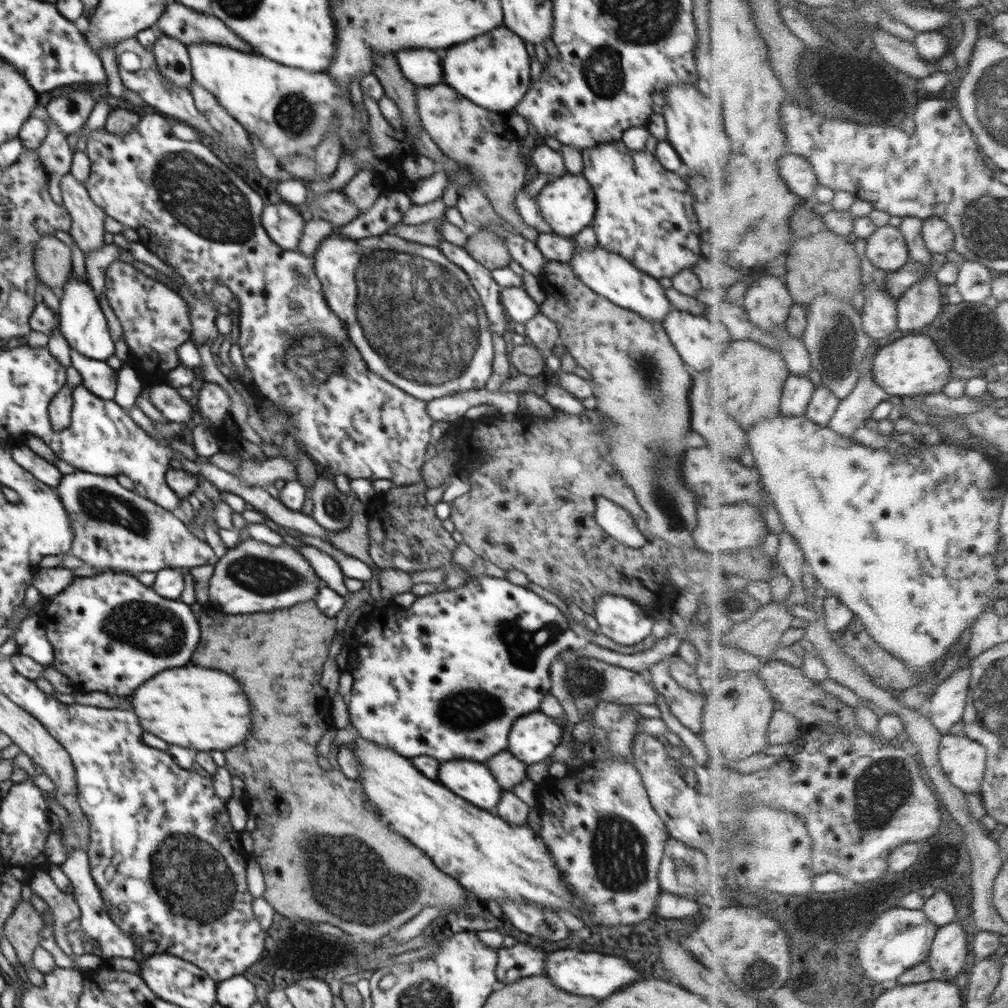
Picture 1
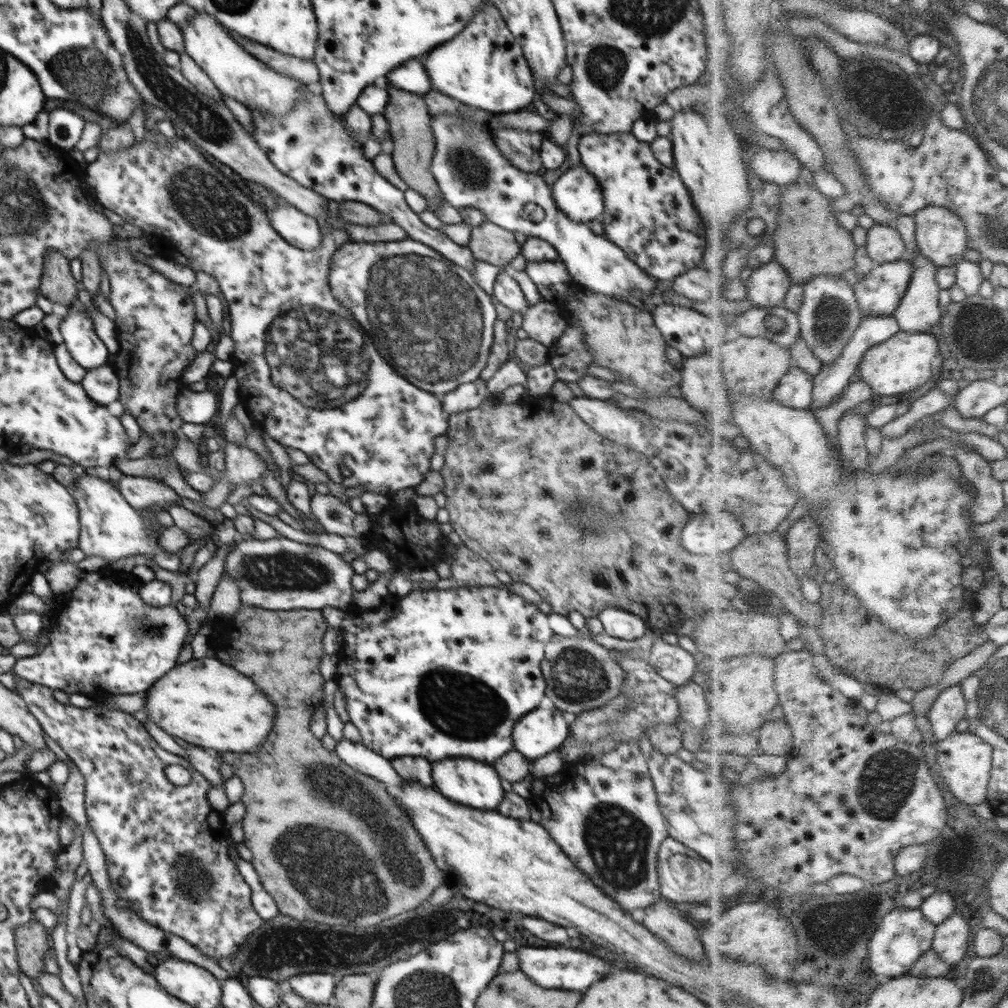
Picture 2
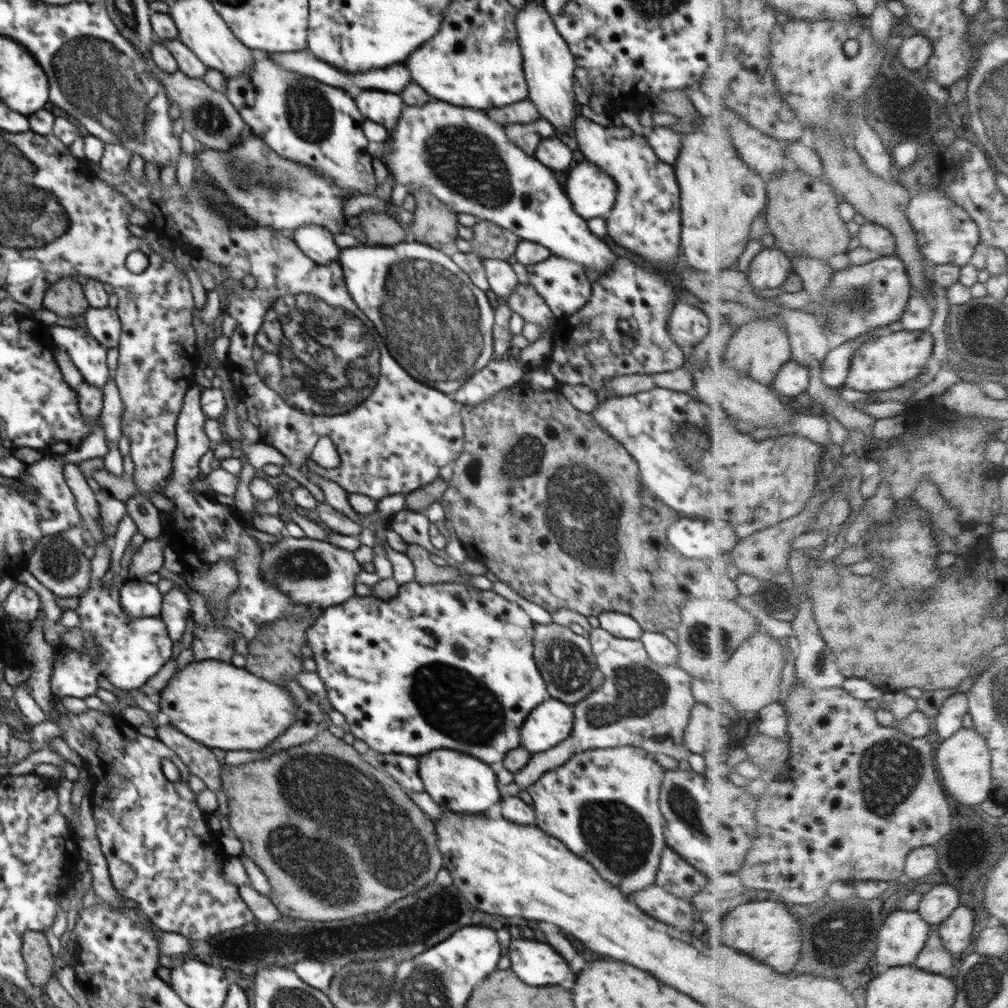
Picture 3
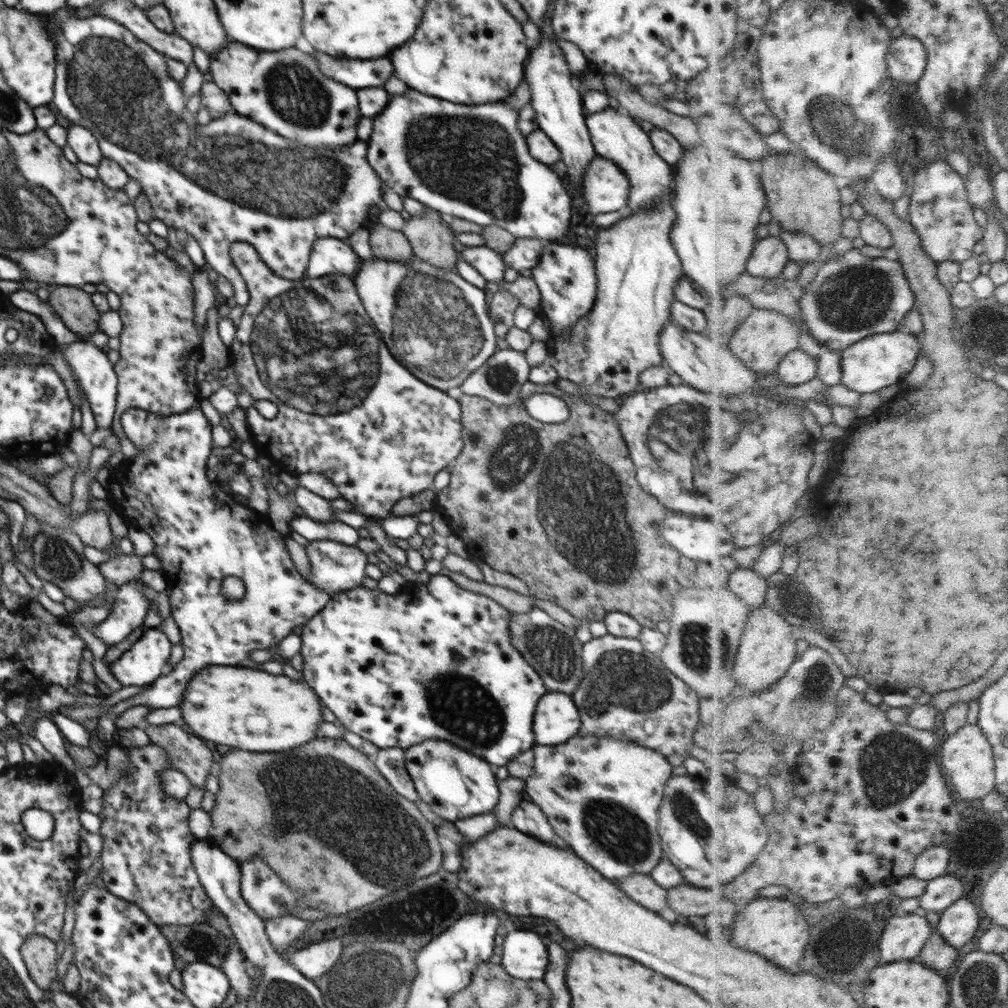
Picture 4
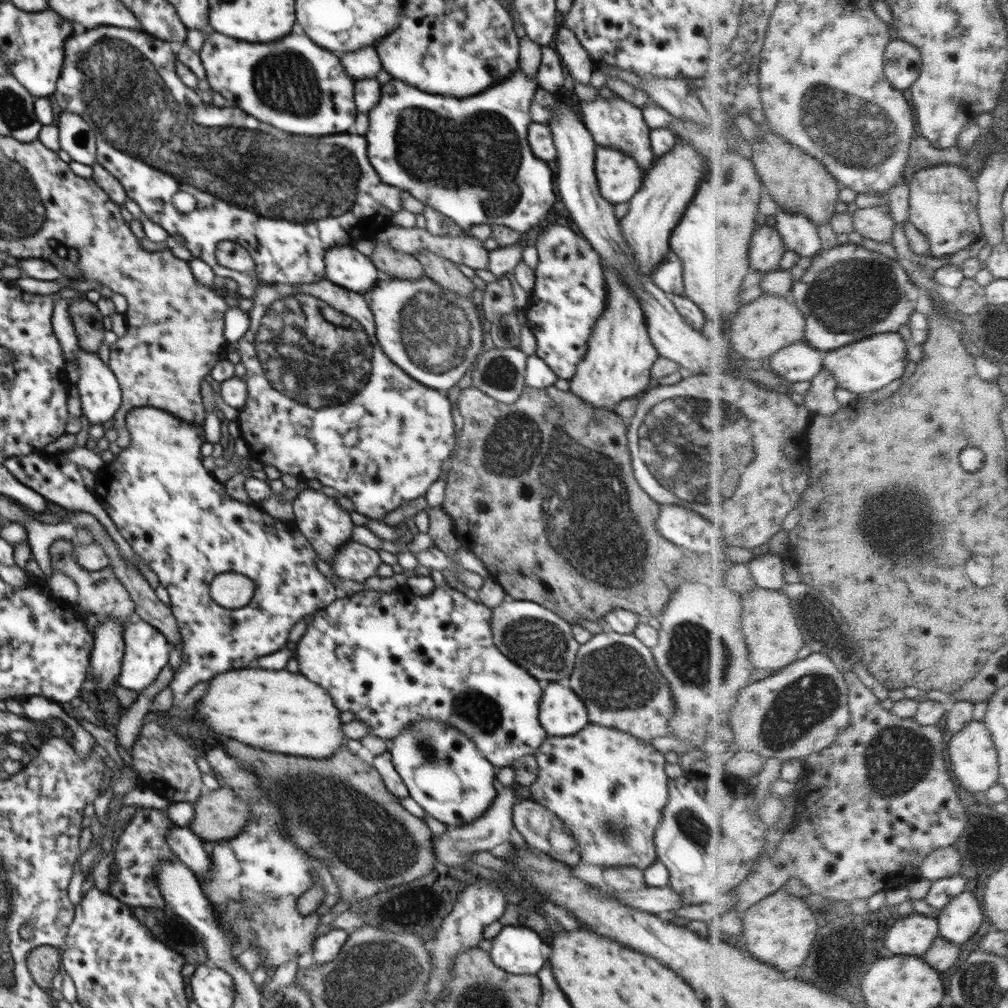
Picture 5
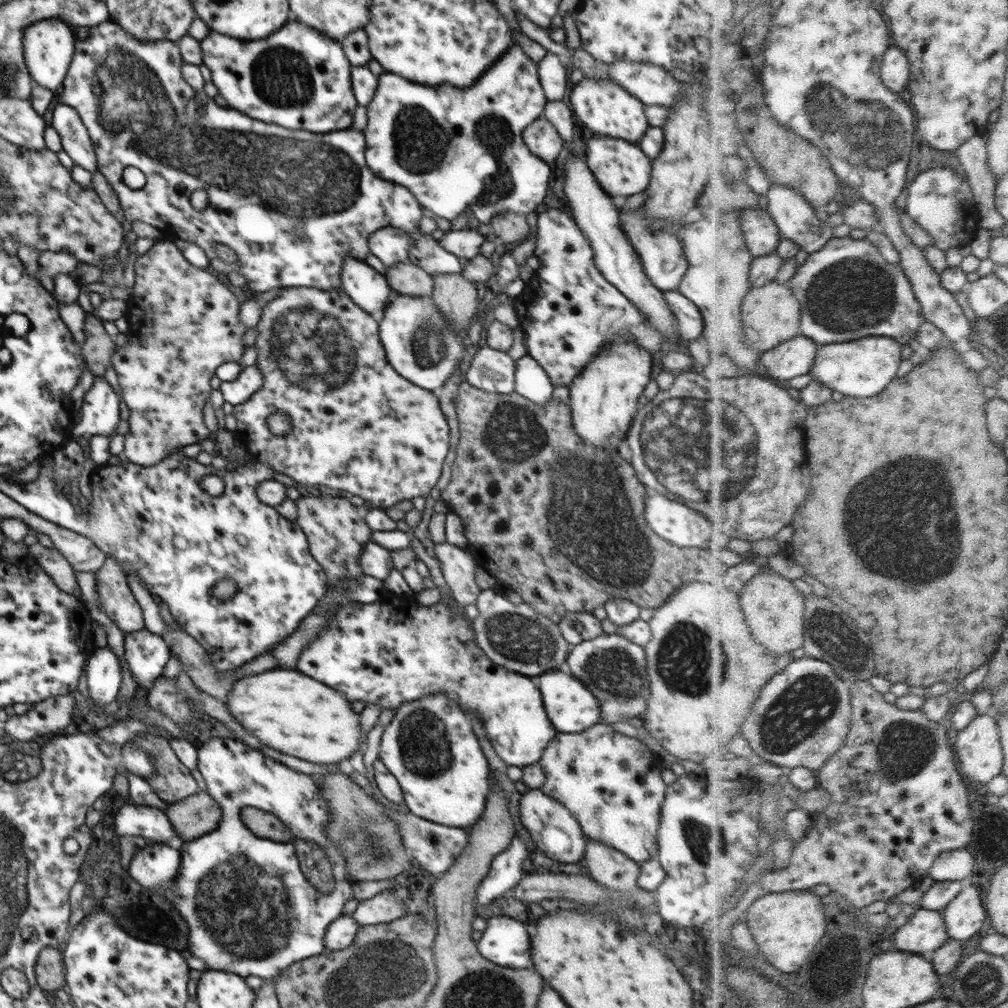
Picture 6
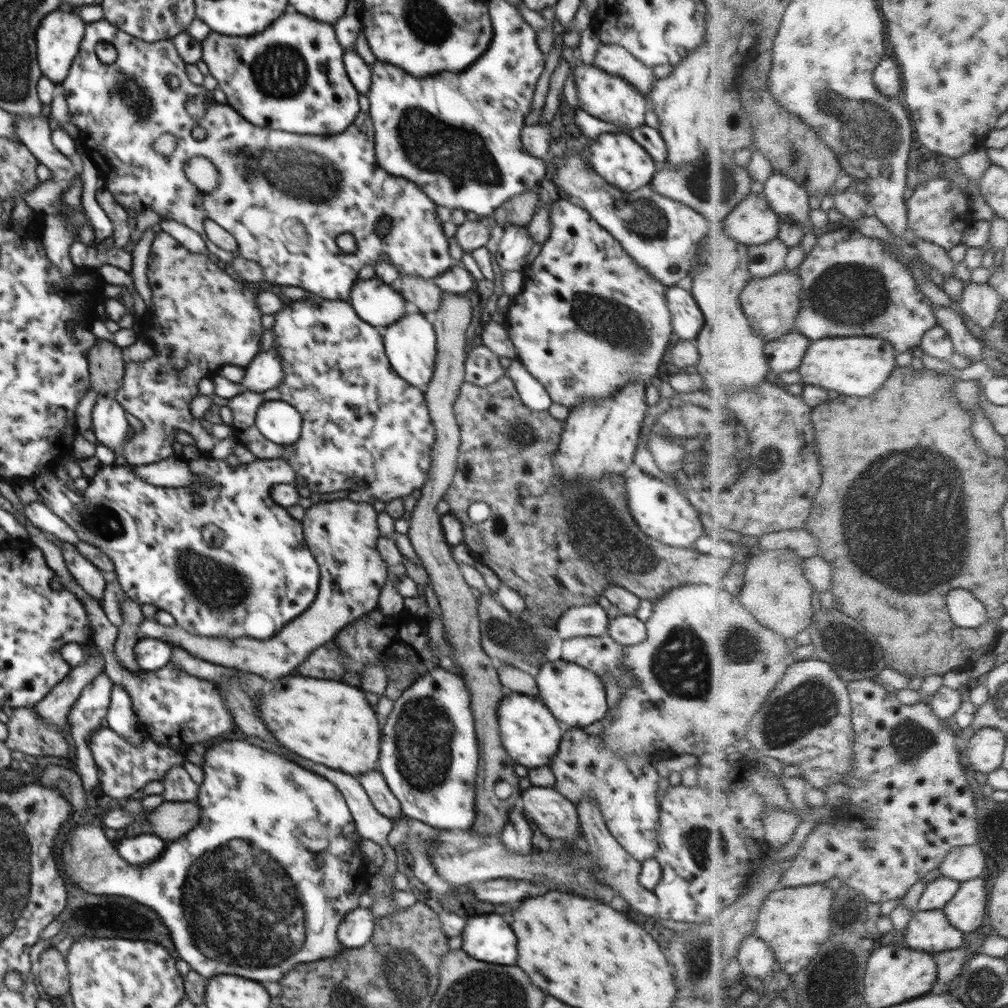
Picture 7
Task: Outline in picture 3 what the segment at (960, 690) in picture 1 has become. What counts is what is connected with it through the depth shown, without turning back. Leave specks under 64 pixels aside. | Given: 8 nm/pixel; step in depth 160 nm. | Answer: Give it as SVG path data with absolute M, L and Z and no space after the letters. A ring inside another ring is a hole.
M958 693L951 696L940 711L937 728L939 736L952 738L961 728L964 728L964 718L971 714L969 693Z

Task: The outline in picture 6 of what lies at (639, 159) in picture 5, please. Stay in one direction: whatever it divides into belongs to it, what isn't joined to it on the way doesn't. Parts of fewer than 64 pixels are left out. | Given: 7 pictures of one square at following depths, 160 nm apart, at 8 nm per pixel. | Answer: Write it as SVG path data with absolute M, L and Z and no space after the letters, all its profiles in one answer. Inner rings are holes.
M585 77L573 86L569 100L575 120L588 135L620 138L636 145L648 131L649 123L643 110L645 106L643 102L611 79L588 79Z

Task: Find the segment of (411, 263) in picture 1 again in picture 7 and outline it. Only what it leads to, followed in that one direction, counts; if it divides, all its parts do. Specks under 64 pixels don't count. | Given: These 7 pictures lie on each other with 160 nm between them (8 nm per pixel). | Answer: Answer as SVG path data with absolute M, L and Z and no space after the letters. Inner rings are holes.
M412 312L404 313L396 322L380 329L386 356L395 373L425 392L433 375L437 355L437 336L433 324L423 313Z

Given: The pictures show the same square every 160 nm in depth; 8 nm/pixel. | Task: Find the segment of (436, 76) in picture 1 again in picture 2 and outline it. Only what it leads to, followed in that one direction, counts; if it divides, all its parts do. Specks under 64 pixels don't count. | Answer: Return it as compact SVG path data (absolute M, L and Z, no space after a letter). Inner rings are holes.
M410 58L400 66L393 68L384 78L384 82L400 90L424 96L433 89L433 86L423 63L422 58Z

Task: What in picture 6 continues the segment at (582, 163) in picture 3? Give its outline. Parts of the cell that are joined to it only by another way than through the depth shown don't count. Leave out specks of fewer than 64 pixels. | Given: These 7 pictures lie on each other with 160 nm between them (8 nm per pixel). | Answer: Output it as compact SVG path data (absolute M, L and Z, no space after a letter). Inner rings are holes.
M588 135L585 160L603 192L610 198L630 197L646 191L652 176L652 161L644 155L638 144L620 138Z

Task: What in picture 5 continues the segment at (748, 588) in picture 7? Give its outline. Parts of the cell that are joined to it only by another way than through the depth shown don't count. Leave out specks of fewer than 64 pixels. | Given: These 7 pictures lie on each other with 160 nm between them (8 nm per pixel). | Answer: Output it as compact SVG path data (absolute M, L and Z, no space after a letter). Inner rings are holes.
M758 587L754 592L744 594L743 602L745 634L752 650L754 665L758 669L770 670L772 675L776 675L798 661L798 654L807 643L798 623L798 616L792 607L792 599L783 589Z

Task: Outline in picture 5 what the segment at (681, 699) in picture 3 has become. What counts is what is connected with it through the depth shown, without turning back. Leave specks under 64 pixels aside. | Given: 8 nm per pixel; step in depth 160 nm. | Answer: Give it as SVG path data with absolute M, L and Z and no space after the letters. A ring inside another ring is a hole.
M605 631L593 635L579 646L567 684L586 704L592 724L615 727L643 743L671 733L669 720L675 714L671 688L660 674L652 651L633 634ZM499 786L497 795L494 797L489 809L476 821L469 822L468 825L461 827L449 828L447 826L444 835L431 836L435 855L438 863L446 864L446 866L465 866L466 862L470 862L470 853L486 850L496 851L504 840L510 838L510 830L515 827L513 823L513 806L518 801L518 797L514 794L511 786Z

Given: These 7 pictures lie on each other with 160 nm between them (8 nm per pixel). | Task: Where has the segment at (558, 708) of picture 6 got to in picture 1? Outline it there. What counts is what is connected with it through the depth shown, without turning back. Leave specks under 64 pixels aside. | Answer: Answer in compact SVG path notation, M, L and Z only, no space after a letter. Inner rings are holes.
M540 710L517 718L508 736L508 751L527 766L550 758L562 742L563 727Z

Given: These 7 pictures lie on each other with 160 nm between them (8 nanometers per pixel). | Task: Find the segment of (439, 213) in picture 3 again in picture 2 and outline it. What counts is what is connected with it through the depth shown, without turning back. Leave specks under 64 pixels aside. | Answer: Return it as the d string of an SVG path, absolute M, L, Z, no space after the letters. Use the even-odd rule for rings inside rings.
M388 82L385 89L388 91L387 105L384 116L389 124L389 134L394 142L393 164L400 178L410 190L418 192L426 198L426 208L436 211L442 205L439 187L431 174L432 156L434 155L434 134L430 126L432 115L428 113L425 97L419 94L400 90Z

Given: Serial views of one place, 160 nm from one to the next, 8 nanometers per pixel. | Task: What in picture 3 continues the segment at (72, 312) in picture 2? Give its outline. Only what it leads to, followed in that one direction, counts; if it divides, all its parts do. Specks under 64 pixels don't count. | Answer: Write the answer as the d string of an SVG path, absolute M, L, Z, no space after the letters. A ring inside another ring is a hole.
M54 325L51 336L56 346L64 346L72 362L81 371L84 381L103 392L103 386L110 376L107 365L108 348L80 327Z

